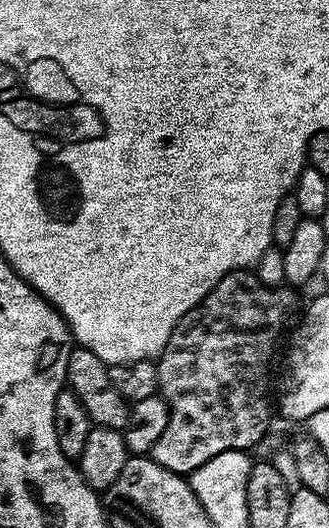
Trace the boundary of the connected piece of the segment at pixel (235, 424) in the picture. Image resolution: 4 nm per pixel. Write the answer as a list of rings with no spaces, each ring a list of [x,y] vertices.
[[[249,270],[231,271],[170,333],[170,341],[156,363],[159,394],[168,403],[166,433],[158,437],[150,458],[185,477],[210,457],[227,451],[248,451],[268,431],[274,407],[268,404],[268,374],[280,330],[296,307],[297,292],[291,286],[267,287]]]

